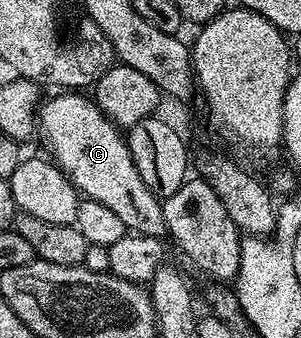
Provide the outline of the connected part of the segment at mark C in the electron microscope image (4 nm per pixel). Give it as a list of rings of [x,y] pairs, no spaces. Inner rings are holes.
[[[61,91],[56,95],[58,97],[38,108],[35,118],[36,132],[39,137],[41,133],[44,152],[53,164],[65,173],[82,198],[103,203],[103,207],[118,215],[130,232],[166,238],[164,206],[143,183],[135,159],[131,159],[126,134],[113,124],[92,96],[85,97],[89,95],[81,91]]]

